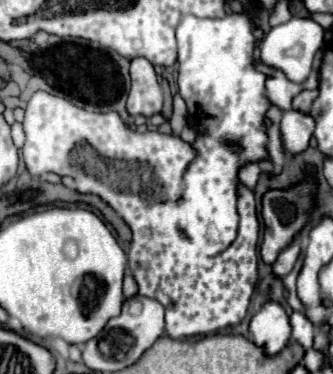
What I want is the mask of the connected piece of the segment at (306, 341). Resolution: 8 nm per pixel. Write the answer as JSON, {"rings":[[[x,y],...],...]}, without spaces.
{"rings":[[[294,312],[290,316],[290,326],[292,326],[292,338],[296,342],[300,342],[306,350],[312,348],[314,344],[314,324],[306,318],[306,314],[300,314],[300,312]]]}

